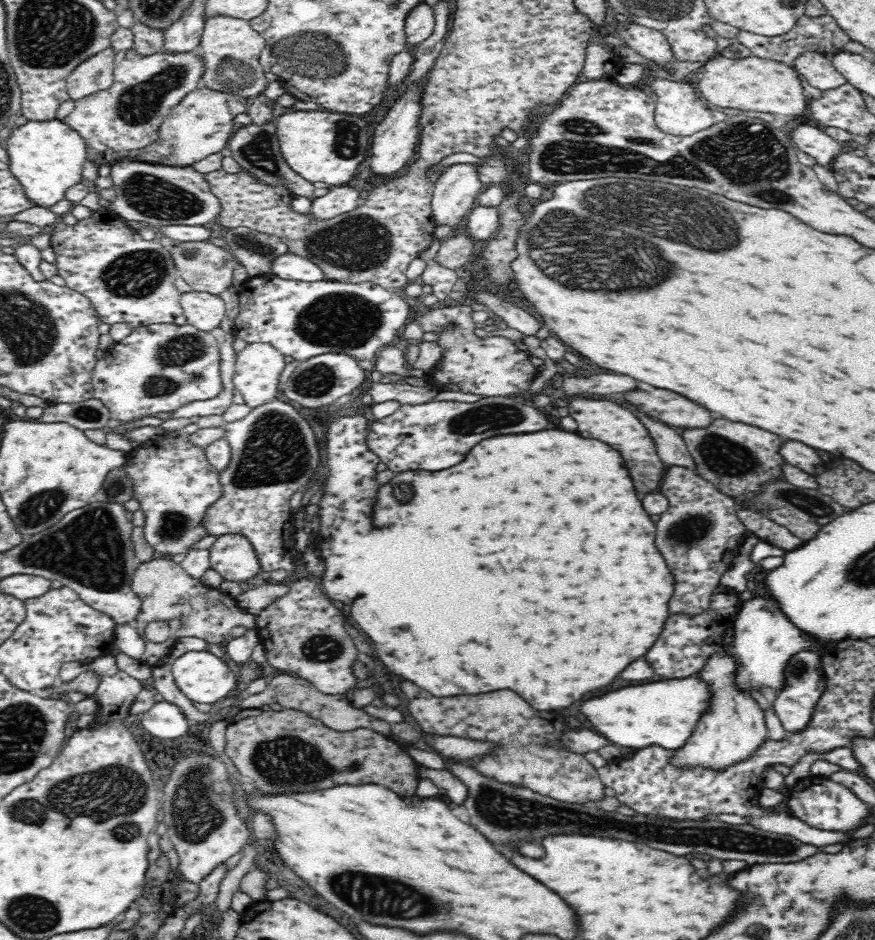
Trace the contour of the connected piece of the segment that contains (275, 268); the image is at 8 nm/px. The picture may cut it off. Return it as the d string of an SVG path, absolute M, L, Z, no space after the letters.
M290 252L277 256L271 262L271 272L286 280L316 282L326 279L323 270L317 264Z

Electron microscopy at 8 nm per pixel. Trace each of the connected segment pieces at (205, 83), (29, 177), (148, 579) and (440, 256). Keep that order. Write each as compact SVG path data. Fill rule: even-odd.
M214 15L206 19L198 46L206 70L199 87L229 91L245 98L258 96L267 86L262 64L259 63L264 48L264 37L252 28L249 20L226 15Z
M58 118L46 122L28 121L14 128L10 140L6 140L6 152L12 175L22 184L26 199L36 207L49 209L64 200L68 188L82 182L83 164L87 161L86 143L78 131Z
M155 558L148 562L139 563L132 576L131 587L139 596L142 606L140 614L134 620L134 627L142 637L145 650L140 658L142 663L153 667L159 660L170 652L177 640L182 636L196 636L209 643L224 644L230 639L232 628L244 626L247 630L254 628L257 615L246 612L238 606L228 594L219 591L218 588L206 586L201 579L188 575L180 564L172 559ZM180 620L180 628L170 632L170 637L164 642L152 642L144 635L144 630L150 622L168 622Z
M456 234L451 238L444 238L441 241L440 248L434 256L434 261L451 269L458 269L467 264L470 256L474 254L476 248L474 239L465 234Z

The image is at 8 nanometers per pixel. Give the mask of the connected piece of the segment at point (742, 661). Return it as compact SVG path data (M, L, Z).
M756 570L750 571L746 576L749 582L748 588L754 592L755 598L742 603L732 626L733 641L727 647L721 646L728 655L734 657L736 689L748 695L750 695L750 690L760 690L760 688L773 688L777 692L781 691L785 681L785 666L789 664L792 656L804 649L820 650L820 645L816 645L814 639L804 637L798 627L786 618L776 600L758 597L758 588L754 585L755 576Z

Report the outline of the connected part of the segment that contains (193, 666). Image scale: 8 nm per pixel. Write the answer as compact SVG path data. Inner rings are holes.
M189 651L175 658L171 664L172 674L176 685L186 698L200 705L218 703L220 698L232 696L236 693L235 672L230 670L229 663L212 654L210 651Z

